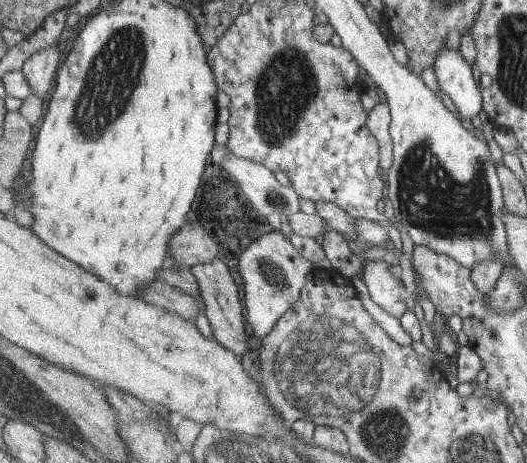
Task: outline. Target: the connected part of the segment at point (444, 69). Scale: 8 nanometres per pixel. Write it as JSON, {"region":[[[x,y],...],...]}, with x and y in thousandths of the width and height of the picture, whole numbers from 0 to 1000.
{"region":[[[843,104],[825,132],[833,188],[854,210],[877,261],[894,261],[918,240],[918,210],[894,136],[873,106]]]}

